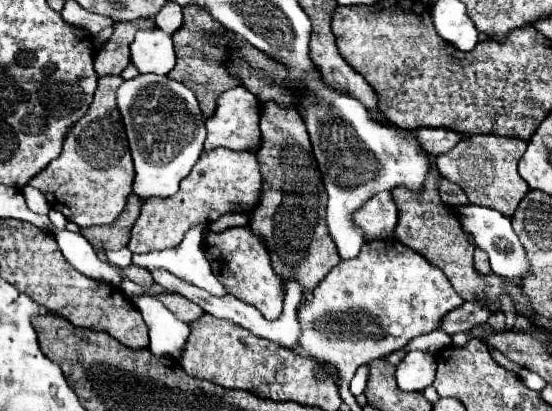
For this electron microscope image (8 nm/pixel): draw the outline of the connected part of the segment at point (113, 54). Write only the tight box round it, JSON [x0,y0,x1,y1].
[94,19,154,77]

